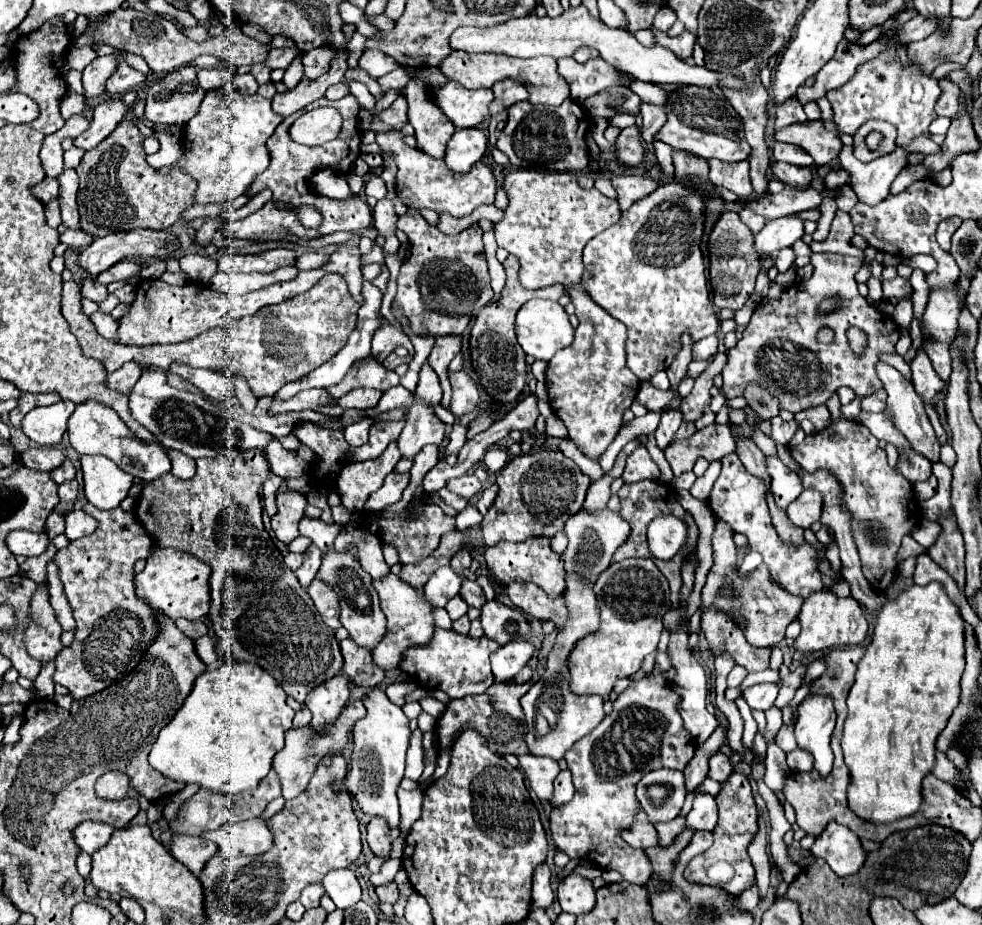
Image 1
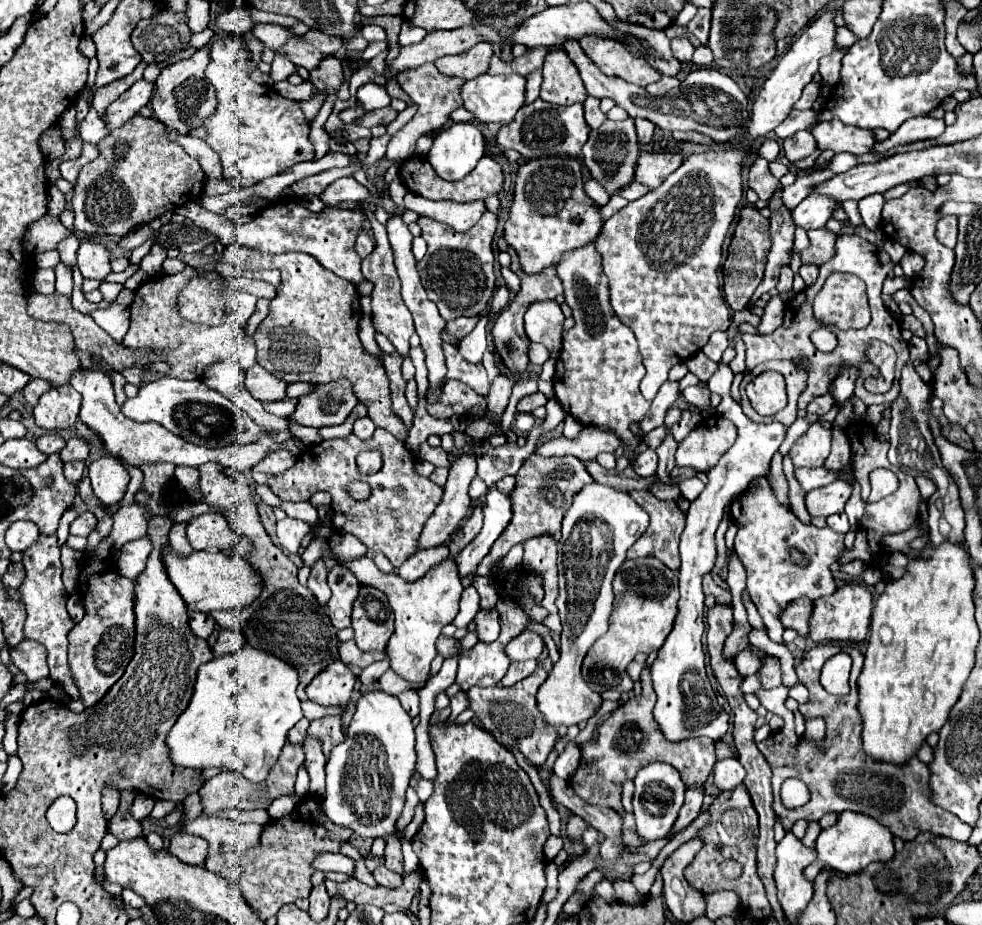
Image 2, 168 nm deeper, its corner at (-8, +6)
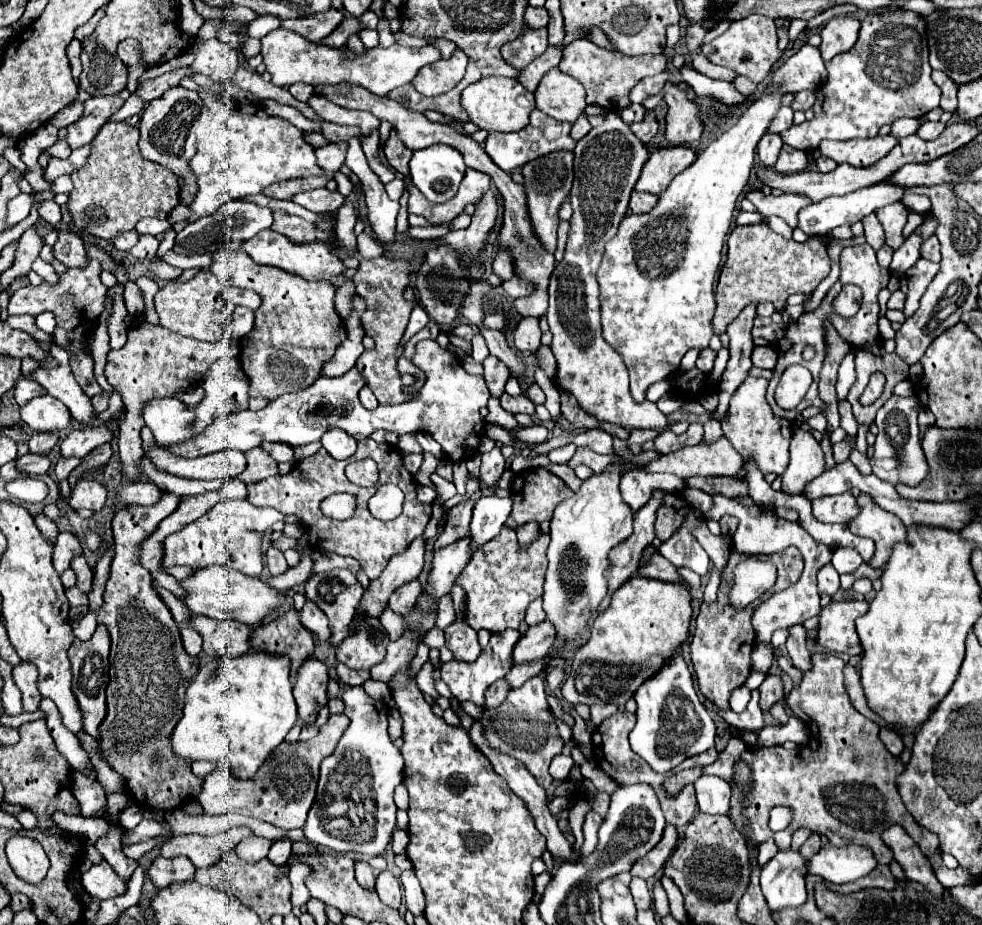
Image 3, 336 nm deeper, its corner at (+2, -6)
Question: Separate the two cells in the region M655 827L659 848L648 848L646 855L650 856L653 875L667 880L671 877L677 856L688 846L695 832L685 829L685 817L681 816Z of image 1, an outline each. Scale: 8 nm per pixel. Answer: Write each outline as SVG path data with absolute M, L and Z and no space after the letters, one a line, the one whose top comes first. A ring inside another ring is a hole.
M678 816L674 820L659 823L655 827L659 848L671 846L674 843L674 839L685 830L685 817Z
M685 829L674 839L674 843L671 846L654 848L654 850L648 848L648 850L646 850L646 855L650 856L649 860L654 876L659 876L663 878L663 880L671 877L677 856L681 854L681 850L684 850L684 848L688 846L694 834L695 832L693 830Z

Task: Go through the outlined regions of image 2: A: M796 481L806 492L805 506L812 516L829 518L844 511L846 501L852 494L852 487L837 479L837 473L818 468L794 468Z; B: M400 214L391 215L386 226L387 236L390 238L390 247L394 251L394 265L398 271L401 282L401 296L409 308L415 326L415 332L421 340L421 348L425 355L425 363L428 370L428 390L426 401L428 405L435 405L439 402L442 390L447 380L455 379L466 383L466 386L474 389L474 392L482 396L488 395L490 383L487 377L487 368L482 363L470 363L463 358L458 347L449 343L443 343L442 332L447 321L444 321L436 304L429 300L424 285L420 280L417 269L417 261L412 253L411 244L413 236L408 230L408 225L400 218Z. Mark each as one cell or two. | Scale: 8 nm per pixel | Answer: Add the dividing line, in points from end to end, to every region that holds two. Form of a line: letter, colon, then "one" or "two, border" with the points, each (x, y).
A: two, border (836, 480), (821, 486), (806, 493)
B: two, border (443, 343), (442, 350), (446, 367), (445, 377), (447, 379)

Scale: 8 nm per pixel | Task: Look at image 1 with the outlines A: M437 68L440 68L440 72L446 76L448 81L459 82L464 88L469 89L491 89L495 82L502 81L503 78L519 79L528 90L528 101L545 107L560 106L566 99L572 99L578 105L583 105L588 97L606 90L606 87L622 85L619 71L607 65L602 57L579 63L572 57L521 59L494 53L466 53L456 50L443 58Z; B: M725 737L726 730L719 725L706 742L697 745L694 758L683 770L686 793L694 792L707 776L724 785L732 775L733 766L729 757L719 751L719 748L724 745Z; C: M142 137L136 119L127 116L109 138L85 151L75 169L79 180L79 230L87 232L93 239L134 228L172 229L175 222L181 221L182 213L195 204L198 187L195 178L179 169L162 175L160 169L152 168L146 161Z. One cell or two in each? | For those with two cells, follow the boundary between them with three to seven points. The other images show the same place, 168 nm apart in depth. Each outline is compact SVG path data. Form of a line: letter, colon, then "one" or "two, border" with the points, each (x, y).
A: two, border (557, 59), (557, 71), (565, 81), (571, 98)
B: two, border (718, 751), (708, 759), (708, 775)
C: one

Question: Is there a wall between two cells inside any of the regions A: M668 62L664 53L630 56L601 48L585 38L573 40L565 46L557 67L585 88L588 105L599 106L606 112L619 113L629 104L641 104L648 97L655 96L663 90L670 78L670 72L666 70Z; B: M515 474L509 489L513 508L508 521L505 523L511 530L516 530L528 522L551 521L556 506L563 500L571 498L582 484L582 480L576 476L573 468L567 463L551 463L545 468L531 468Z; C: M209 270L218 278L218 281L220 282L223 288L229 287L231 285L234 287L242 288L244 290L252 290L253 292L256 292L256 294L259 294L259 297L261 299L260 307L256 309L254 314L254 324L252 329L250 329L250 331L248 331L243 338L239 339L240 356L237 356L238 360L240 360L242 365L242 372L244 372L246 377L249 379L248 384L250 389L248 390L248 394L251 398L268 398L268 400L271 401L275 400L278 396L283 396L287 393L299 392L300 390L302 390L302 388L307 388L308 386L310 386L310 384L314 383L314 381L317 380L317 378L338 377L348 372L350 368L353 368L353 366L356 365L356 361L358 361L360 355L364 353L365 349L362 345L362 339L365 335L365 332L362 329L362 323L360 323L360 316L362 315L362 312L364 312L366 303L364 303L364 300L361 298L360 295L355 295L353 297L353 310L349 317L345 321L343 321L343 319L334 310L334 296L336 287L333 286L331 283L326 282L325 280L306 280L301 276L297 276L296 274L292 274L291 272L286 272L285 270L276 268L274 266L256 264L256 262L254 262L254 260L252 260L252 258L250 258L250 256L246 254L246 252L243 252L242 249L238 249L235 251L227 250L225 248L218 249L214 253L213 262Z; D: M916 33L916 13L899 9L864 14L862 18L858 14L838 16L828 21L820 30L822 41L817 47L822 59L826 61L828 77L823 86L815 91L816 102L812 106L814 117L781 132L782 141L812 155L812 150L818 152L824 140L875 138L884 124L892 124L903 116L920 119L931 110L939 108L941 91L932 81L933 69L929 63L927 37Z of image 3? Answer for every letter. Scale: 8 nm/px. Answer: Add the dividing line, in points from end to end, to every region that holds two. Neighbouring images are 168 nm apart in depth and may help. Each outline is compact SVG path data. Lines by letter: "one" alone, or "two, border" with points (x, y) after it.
A: two, border (666, 71), (643, 77), (637, 82), (631, 88), (628, 95), (631, 102)
B: two, border (544, 468), (553, 472), (573, 492)
C: two, border (344, 321), (346, 338), (334, 349), (333, 354), (322, 365), (320, 369), (321, 376)
D: two, border (861, 18), (856, 41), (846, 51), (842, 51), (826, 61)

